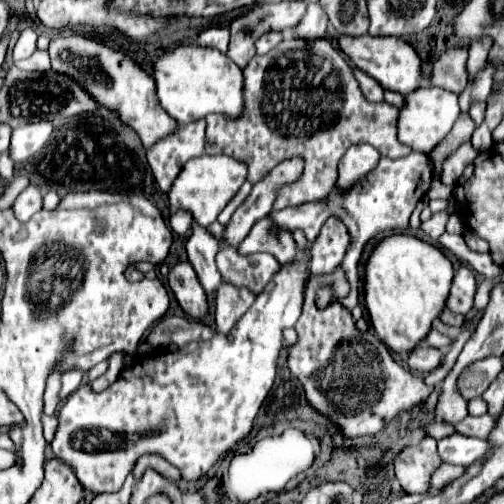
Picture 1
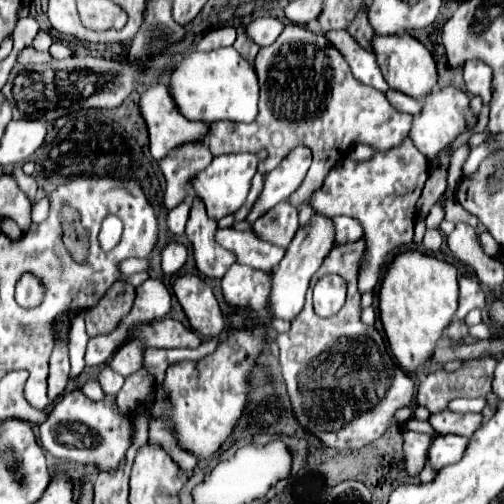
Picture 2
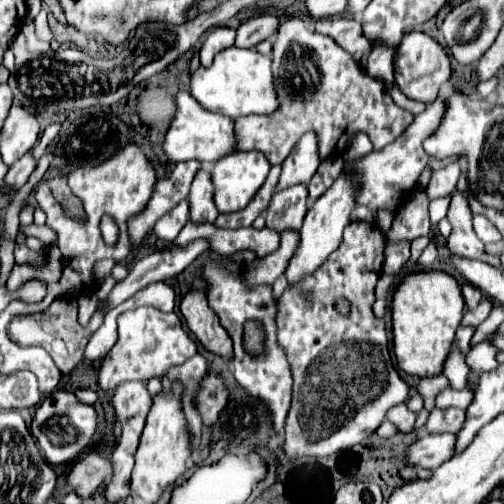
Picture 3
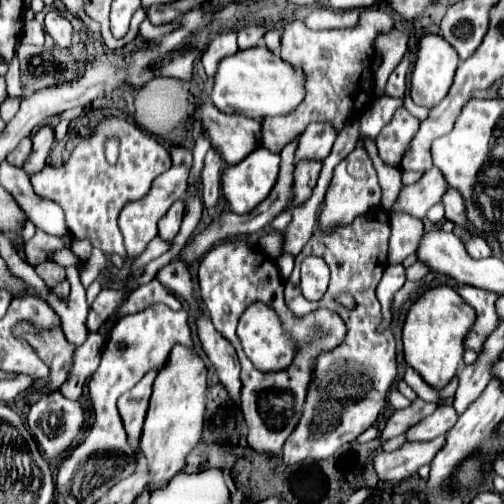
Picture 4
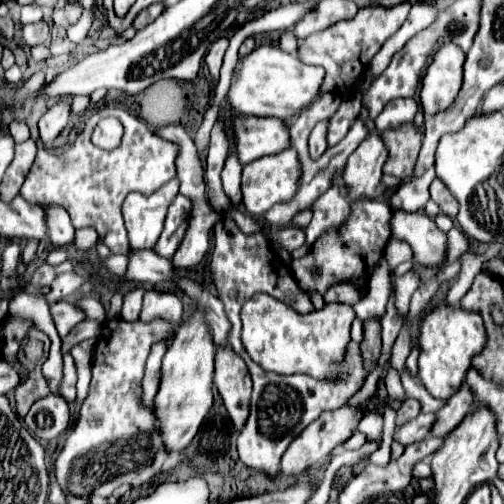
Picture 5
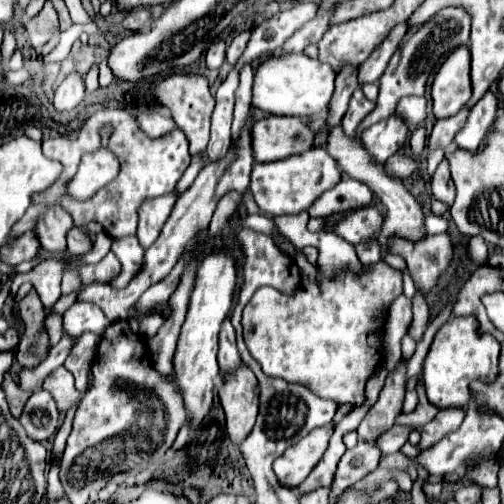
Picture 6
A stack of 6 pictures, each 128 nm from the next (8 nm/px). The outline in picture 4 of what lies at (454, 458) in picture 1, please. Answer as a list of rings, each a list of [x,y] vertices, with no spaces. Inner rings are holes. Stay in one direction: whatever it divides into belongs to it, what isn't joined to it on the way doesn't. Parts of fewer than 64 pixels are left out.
[[[438,436],[428,442],[406,442],[394,452],[384,452],[374,458],[374,470],[382,482],[400,484],[418,472],[420,466],[430,464],[436,452],[444,446],[444,436]]]

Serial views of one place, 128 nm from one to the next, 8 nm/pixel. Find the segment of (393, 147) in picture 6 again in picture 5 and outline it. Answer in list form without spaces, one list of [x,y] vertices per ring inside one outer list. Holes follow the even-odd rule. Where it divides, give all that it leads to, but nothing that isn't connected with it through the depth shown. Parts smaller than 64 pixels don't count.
[[[374,130],[370,132],[360,148],[348,158],[346,170],[344,170],[344,184],[350,190],[350,198],[364,198],[364,196],[380,196],[384,192],[384,186],[380,182],[382,178],[382,166],[388,160],[388,150],[382,140],[382,132]]]

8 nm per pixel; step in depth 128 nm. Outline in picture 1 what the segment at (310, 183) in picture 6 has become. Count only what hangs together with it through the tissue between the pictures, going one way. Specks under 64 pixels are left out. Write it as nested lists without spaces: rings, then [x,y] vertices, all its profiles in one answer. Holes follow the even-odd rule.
[[[200,156],[196,160],[188,160],[188,164],[182,168],[180,176],[174,180],[168,198],[170,206],[174,210],[188,210],[192,212],[194,220],[202,226],[210,226],[218,214],[224,210],[224,206],[236,196],[240,186],[244,184],[248,174],[248,168],[244,162],[232,158],[232,156]]]

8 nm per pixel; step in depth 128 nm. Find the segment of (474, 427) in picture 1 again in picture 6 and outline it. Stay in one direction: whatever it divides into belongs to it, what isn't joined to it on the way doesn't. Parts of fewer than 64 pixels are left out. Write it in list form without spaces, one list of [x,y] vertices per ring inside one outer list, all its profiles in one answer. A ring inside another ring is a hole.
[[[392,426],[390,430],[386,430],[384,434],[380,434],[380,436],[376,438],[378,450],[380,450],[382,454],[398,452],[398,450],[404,446],[404,442],[408,440],[408,432],[410,432],[410,430],[412,430],[412,428],[408,428],[408,426]]]

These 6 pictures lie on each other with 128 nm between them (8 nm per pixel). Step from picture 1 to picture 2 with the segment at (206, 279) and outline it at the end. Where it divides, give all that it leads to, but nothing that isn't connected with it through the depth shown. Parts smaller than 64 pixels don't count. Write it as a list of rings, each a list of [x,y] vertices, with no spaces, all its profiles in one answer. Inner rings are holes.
[[[194,198],[192,202],[192,208],[190,208],[190,218],[188,218],[188,224],[186,224],[186,236],[194,248],[194,258],[196,258],[196,266],[198,270],[208,276],[208,278],[222,278],[228,268],[236,262],[236,256],[224,248],[220,248],[214,240],[212,240],[212,234],[216,232],[216,220],[210,218],[206,214],[206,208],[204,208],[204,202],[200,198]]]

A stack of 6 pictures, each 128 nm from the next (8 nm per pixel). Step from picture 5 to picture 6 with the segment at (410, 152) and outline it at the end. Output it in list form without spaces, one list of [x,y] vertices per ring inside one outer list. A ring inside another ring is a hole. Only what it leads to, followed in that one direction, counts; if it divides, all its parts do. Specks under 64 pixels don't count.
[[[396,154],[386,164],[388,164],[388,174],[400,176],[400,178],[408,178],[416,172],[416,160],[406,154]]]

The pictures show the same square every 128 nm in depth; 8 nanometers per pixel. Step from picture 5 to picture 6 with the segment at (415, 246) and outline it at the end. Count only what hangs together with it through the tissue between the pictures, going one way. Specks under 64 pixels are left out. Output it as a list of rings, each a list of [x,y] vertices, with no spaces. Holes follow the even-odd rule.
[[[334,126],[328,130],[328,138],[326,138],[326,148],[328,152],[338,160],[340,168],[354,180],[360,180],[364,182],[378,198],[380,202],[386,206],[386,218],[384,218],[384,224],[382,224],[382,234],[378,238],[380,246],[382,246],[382,256],[386,254],[386,240],[388,236],[392,234],[398,234],[398,236],[410,236],[410,240],[414,238],[420,238],[420,236],[426,236],[424,234],[424,214],[422,214],[422,206],[420,202],[412,196],[412,192],[408,190],[406,182],[396,178],[396,176],[388,176],[386,170],[384,170],[384,164],[380,164],[364,146],[362,146],[362,140],[356,138],[356,136],[346,136],[342,126]]]

